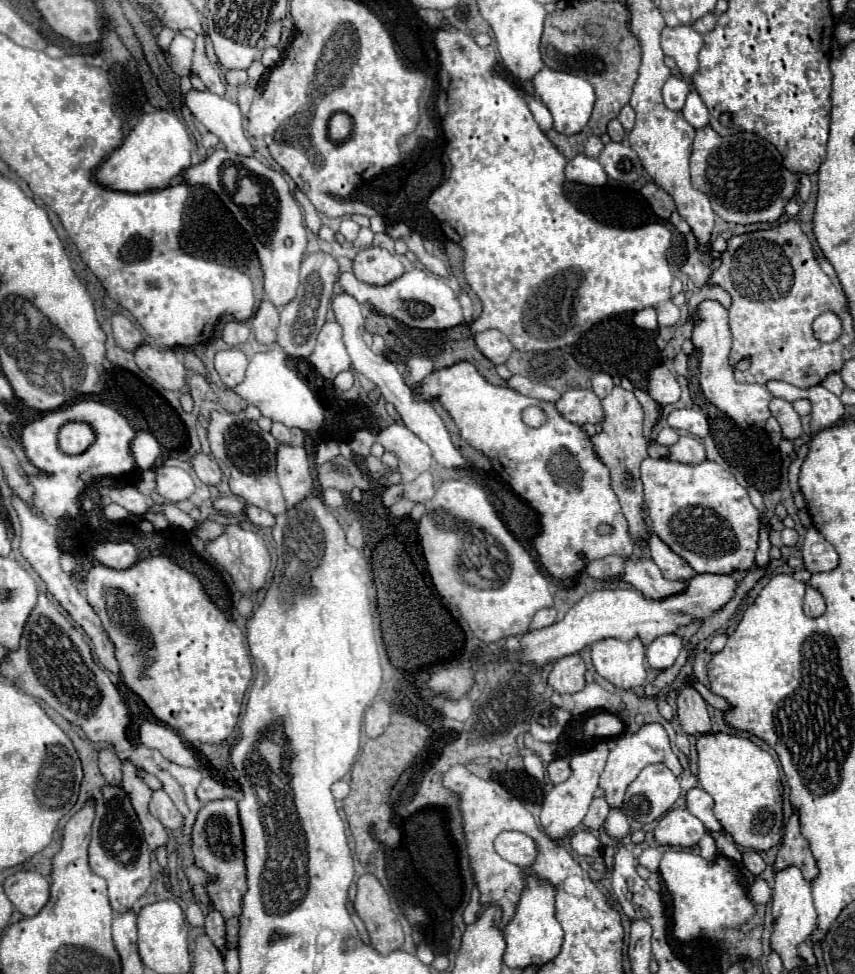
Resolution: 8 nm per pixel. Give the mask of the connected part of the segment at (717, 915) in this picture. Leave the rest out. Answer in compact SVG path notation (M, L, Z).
M666 850L662 854L662 862L660 862L660 876L666 882L668 892L672 894L672 900L674 900L674 936L682 942L692 940L698 934L712 938L722 928L740 928L746 920L750 920L754 916L754 906L748 900L746 890L738 882L738 870L734 868L734 864L728 858L718 856L718 858L714 858L712 864L708 864L702 856L696 856L692 852Z

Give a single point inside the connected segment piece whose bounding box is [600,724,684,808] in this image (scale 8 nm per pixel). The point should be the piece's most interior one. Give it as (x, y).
(632, 752)

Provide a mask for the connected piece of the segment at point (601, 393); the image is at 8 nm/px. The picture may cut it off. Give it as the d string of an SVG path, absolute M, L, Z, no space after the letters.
M600 372L592 378L592 388L596 392L598 398L606 398L610 394L610 390L614 388L614 382L612 382L612 376L606 374L606 372Z

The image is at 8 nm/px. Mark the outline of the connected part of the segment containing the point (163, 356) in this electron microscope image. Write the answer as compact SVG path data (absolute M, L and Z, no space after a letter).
M140 344L134 350L134 360L144 374L168 390L180 390L186 384L186 370L172 350L166 354L164 350L156 350L150 344Z

